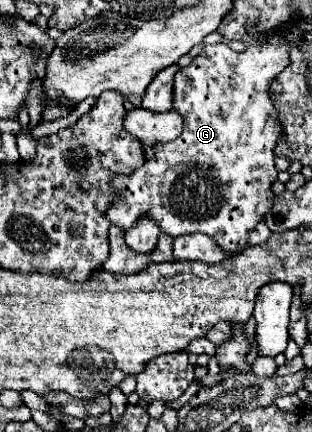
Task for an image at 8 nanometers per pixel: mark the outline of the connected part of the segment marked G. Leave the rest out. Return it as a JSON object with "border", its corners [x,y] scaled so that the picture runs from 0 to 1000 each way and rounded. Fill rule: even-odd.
{"border":[[[728,102],[657,106],[651,120],[561,176],[554,250],[567,250],[587,273],[587,310],[548,329],[497,333],[497,361],[465,370],[465,380],[426,403],[356,407],[349,431],[362,463],[337,486],[337,505],[407,537],[471,500],[516,528],[516,537],[554,542],[554,551],[651,537],[676,546],[715,583],[766,588],[792,569],[804,532],[849,509],[849,495],[881,468],[875,426],[894,403],[881,384],[881,338],[913,310],[894,287],[869,190],[920,148],[926,106],[913,102],[849,102],[837,111],[792,111],[785,120],[747,120]]]}

